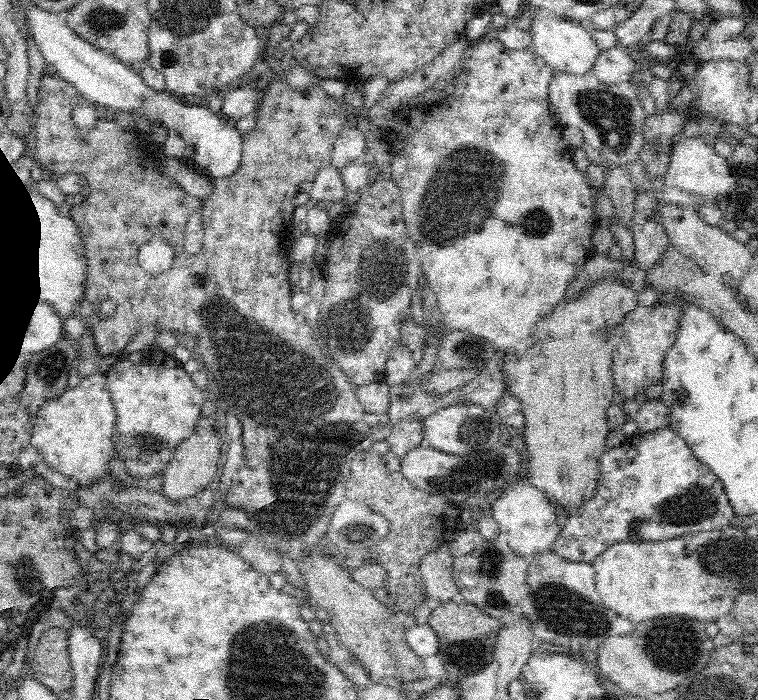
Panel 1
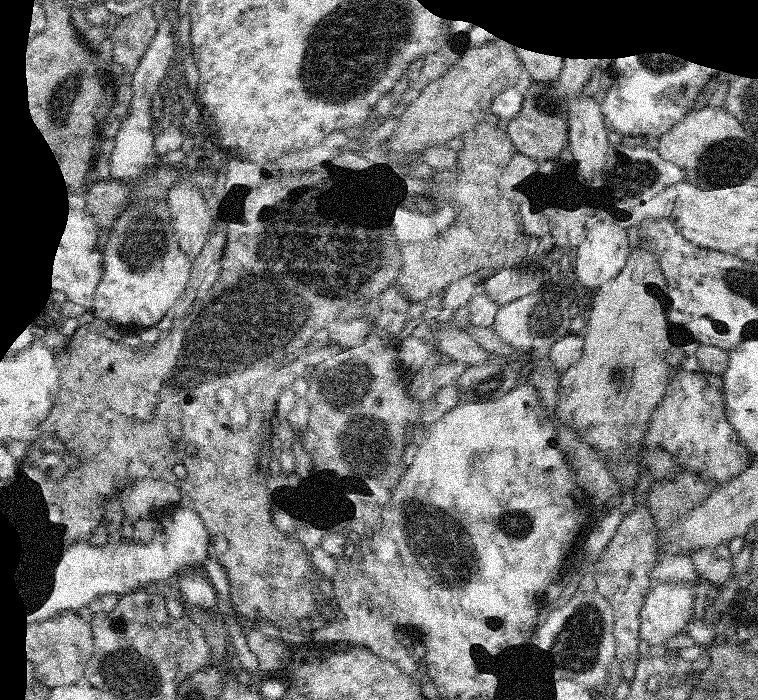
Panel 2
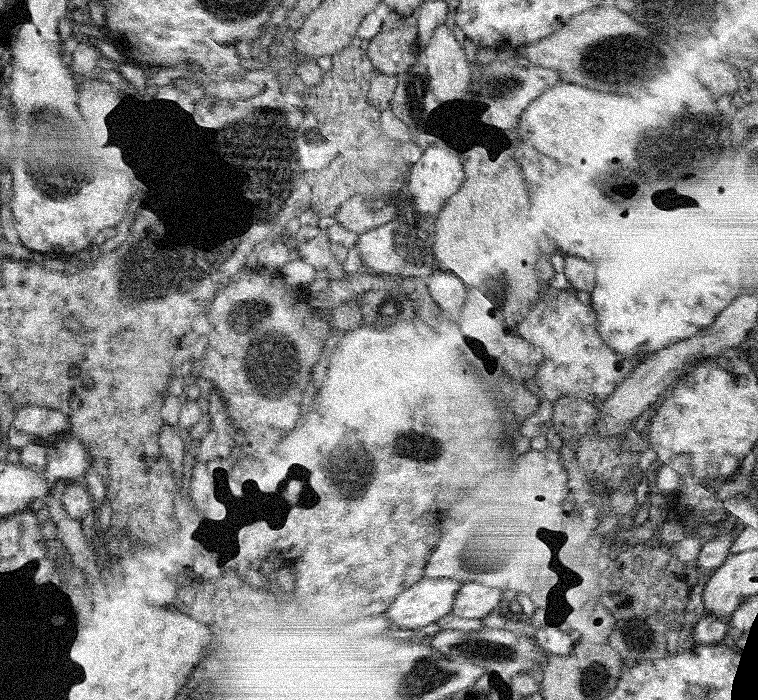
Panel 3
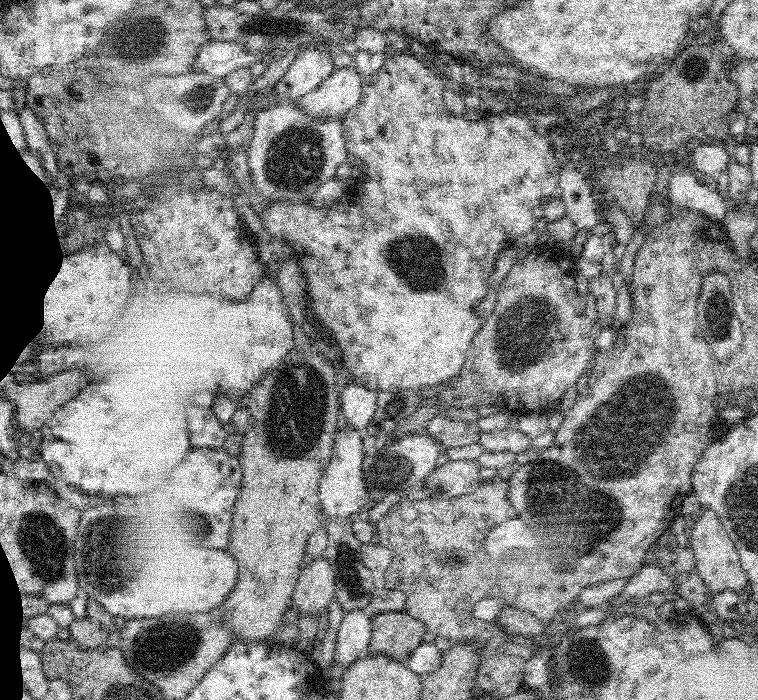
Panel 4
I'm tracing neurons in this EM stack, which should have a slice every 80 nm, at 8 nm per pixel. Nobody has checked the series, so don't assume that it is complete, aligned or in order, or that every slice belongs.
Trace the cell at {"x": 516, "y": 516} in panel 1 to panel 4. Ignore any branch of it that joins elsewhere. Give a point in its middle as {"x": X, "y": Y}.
{"x": 343, "y": 491}

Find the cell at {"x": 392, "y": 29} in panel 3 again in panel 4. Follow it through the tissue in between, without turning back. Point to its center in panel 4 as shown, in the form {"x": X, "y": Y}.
{"x": 397, "y": 633}

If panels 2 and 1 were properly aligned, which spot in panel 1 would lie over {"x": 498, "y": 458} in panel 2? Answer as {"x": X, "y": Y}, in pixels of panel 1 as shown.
{"x": 508, "y": 284}

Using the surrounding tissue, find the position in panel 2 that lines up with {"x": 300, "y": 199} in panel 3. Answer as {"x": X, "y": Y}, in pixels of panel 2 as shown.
{"x": 386, "y": 277}

